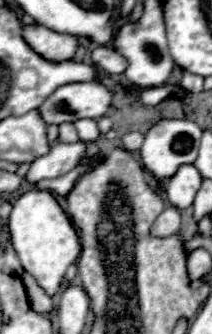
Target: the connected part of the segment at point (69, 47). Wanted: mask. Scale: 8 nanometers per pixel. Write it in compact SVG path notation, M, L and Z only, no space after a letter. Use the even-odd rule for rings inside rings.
M31 24L31 26L23 26L23 38L25 42L43 58L51 60L51 62L61 62L61 60L69 60L73 58L79 40L77 36L71 34L59 34L55 30L43 28L41 24Z

